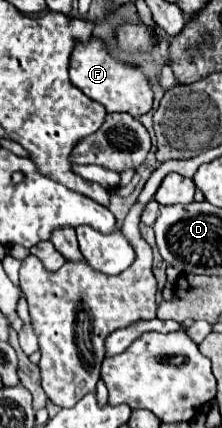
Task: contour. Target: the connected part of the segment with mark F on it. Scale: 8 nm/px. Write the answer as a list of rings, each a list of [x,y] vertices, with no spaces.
[[[94,37],[88,43],[78,43],[76,45],[76,49],[70,57],[70,81],[84,95],[102,103],[108,113],[118,111],[118,113],[130,113],[132,117],[140,117],[140,115],[148,113],[150,107],[152,107],[154,93],[152,93],[148,81],[144,79],[144,75],[134,67],[128,67],[124,63],[114,61],[106,53],[104,43],[94,39]]]

